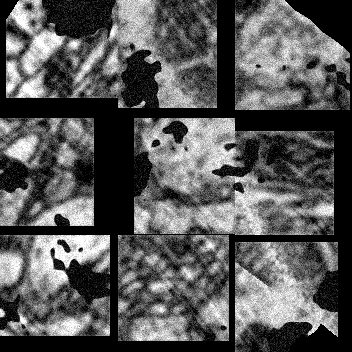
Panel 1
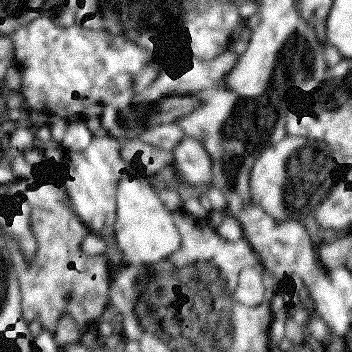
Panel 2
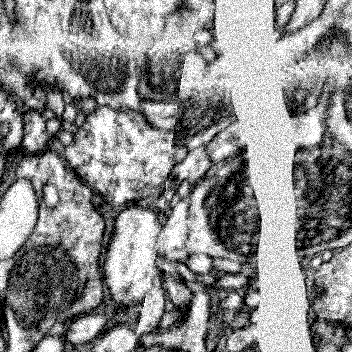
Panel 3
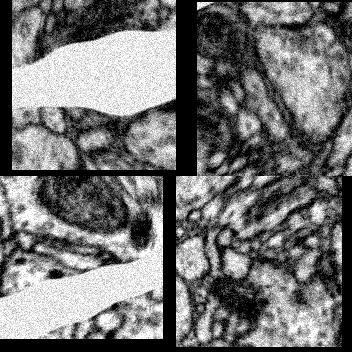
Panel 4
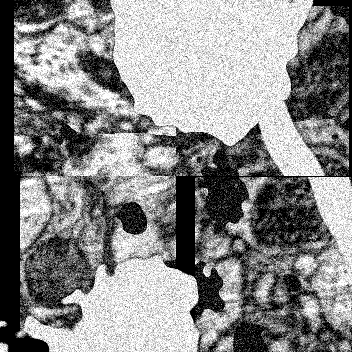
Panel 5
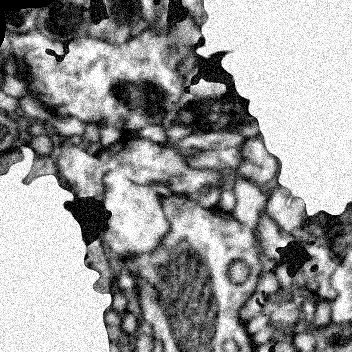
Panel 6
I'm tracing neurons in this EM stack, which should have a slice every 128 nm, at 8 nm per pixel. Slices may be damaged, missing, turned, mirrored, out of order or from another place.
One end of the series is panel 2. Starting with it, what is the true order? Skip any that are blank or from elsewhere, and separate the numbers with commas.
2, 6, 5, 3, 1, 4

